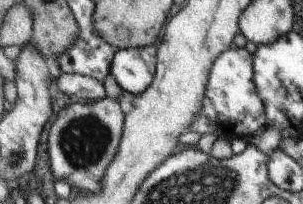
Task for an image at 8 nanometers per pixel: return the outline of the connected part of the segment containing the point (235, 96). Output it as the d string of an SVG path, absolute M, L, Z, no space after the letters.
M233 46L218 55L207 80L201 115L190 129L201 134L215 133L218 138L224 137L230 142L235 138L248 140L261 132L267 125L266 115L253 76L253 56L248 50Z

